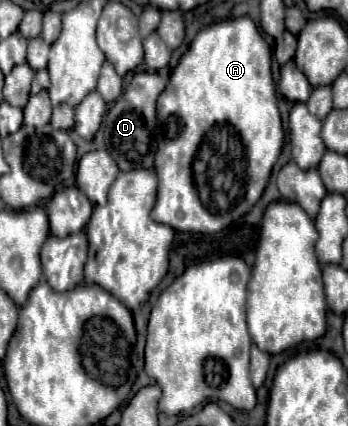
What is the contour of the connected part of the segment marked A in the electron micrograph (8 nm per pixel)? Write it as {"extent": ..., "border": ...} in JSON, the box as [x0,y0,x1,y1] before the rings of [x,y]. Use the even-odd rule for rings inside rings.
{"extent":[152,16,284,234],"border":[[[248,16],[210,24],[196,34],[188,52],[180,58],[178,66],[172,70],[172,76],[170,76],[170,82],[168,82],[164,94],[160,94],[160,98],[158,98],[158,122],[162,128],[162,140],[158,144],[156,162],[154,162],[154,170],[158,174],[158,200],[152,210],[152,218],[156,222],[168,224],[180,232],[206,232],[206,234],[220,232],[226,226],[230,226],[232,222],[236,222],[238,218],[242,218],[260,200],[260,196],[266,188],[266,182],[270,178],[272,166],[278,160],[282,144],[284,144],[284,130],[282,130],[282,120],[280,120],[280,112],[276,106],[276,88],[274,88],[272,72],[270,72],[270,62],[272,62],[272,52],[270,52],[266,40],[260,36],[252,18],[248,18]]]}

